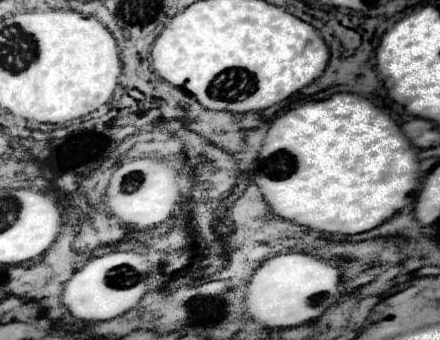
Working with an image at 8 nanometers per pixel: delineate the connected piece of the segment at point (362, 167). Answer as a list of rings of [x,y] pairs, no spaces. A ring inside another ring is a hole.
[[[336,93],[324,101],[310,101],[310,103],[304,103],[296,109],[290,109],[288,113],[280,115],[268,129],[266,133],[266,139],[264,139],[264,145],[262,145],[262,151],[260,151],[260,175],[262,177],[254,177],[254,183],[262,189],[262,195],[266,199],[266,203],[270,205],[270,209],[282,217],[282,219],[288,219],[292,223],[298,223],[298,225],[304,225],[304,227],[310,227],[314,231],[322,231],[322,233],[340,233],[340,235],[354,235],[354,233],[364,233],[364,231],[370,231],[378,225],[382,225],[384,221],[388,221],[392,215],[396,215],[402,207],[406,207],[408,203],[408,197],[410,193],[416,189],[418,185],[418,165],[420,165],[420,159],[418,159],[418,149],[410,143],[410,139],[402,133],[402,129],[398,127],[398,123],[384,111],[380,109],[378,105],[374,105],[370,99],[366,97],[360,97],[360,95],[354,93]]]

